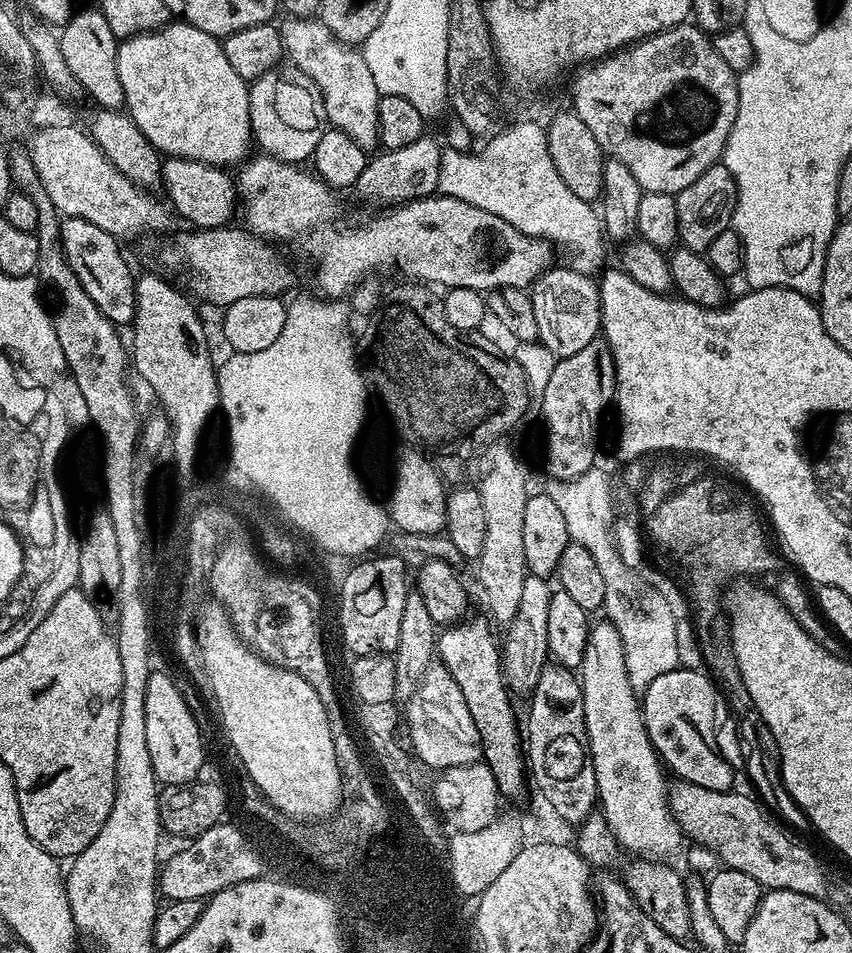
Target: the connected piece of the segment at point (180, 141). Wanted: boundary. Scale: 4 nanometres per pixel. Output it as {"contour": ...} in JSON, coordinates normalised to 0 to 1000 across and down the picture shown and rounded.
{"contour":[[[198,23],[182,34],[165,34],[163,38],[142,41],[136,64],[148,116],[184,159],[194,165],[211,164],[215,168],[255,174],[281,173],[292,163],[291,154],[298,151],[291,102],[293,88],[279,82],[255,39],[215,23]]]}

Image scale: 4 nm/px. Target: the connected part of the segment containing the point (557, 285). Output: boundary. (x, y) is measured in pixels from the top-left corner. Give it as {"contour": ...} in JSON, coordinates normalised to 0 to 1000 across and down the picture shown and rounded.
{"contour":[[[649,279],[624,297],[622,310],[631,340],[633,360],[644,365],[654,376],[678,371],[705,352],[704,303],[696,291],[676,285],[670,279]]]}

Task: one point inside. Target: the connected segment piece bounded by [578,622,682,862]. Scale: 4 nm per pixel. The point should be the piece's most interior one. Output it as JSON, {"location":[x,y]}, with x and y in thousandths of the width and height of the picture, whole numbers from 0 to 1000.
{"location":[742,833]}

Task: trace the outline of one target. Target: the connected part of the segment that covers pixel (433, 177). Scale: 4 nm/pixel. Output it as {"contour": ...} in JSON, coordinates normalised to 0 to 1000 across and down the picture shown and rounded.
{"contour":[[[506,141],[491,145],[491,149],[481,149],[481,153],[457,155],[447,158],[447,164],[438,163],[433,167],[430,178],[425,178],[425,187],[420,187],[417,196],[427,200],[432,210],[442,210],[446,216],[477,214],[480,210],[493,210],[496,206],[508,205],[515,195],[515,172],[519,151]]]}

